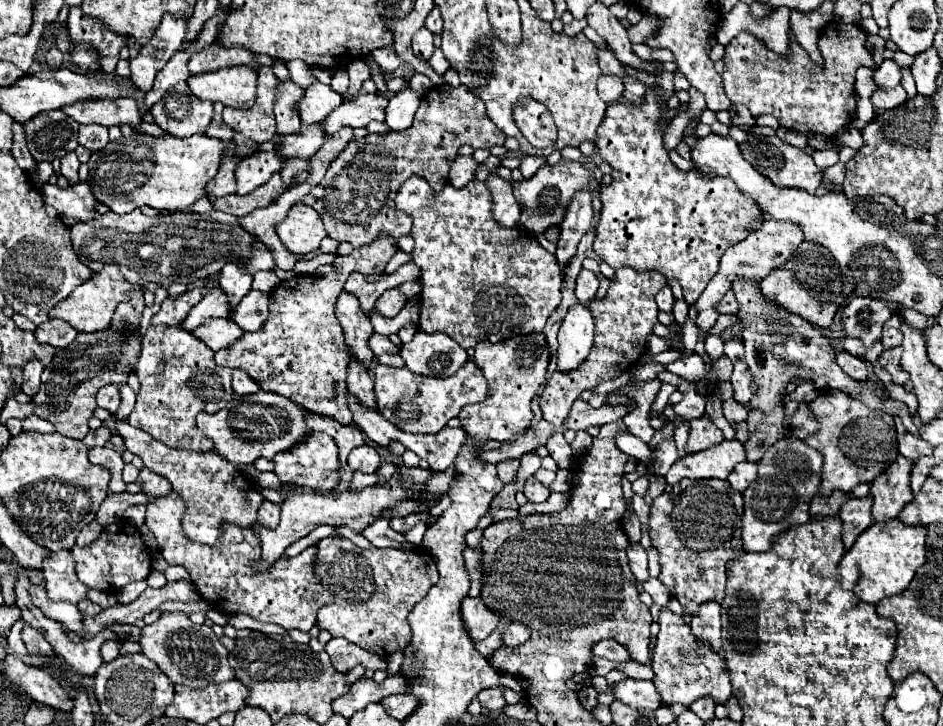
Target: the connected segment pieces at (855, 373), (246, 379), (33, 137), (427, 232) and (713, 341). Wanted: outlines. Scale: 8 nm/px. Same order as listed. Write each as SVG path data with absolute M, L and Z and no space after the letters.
M840 352L836 356L836 362L838 366L854 380L866 380L868 378L868 368L866 368L866 362L858 356L852 356L848 352Z
M242 370L232 372L232 388L236 394L254 394L260 390L260 386Z
M52 110L52 114L40 114L24 124L28 150L36 162L56 160L74 152L78 146L78 128L68 114Z
M410 176L398 190L396 194L396 208L410 214L414 224L412 224L412 238L414 238L414 250L412 250L412 258L416 262L416 266L420 268L420 284L422 284L422 292L420 292L420 320L418 320L418 330L422 332L444 332L448 334L450 338L454 338L462 348L474 348L480 340L490 340L490 342L504 342L508 338L514 338L514 336L524 336L524 334L532 334L532 332L542 332L550 314L556 310L556 306L560 304L560 286L562 286L562 278L560 278L560 266L556 266L556 258L546 252L540 242L534 238L534 234L530 234L528 230L524 228L506 228L502 226L500 222L496 222L492 218L492 194L490 194L490 188L486 182L482 180L470 180L464 188L454 188L450 182L444 184L444 188L436 194L428 180L422 178L422 176Z
M710 335L704 342L707 354L710 354L714 360L718 360L724 354L724 340L717 335Z

